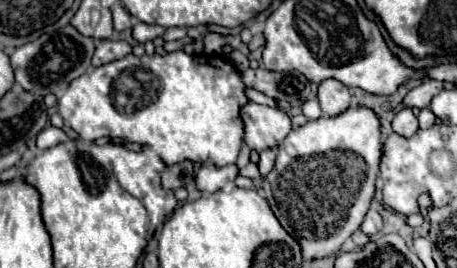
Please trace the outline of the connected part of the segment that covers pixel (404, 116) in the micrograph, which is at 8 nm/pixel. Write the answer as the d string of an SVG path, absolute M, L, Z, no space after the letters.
M402 109L392 121L392 129L396 133L400 133L402 137L412 137L418 131L418 119L416 119L414 111L412 109Z

